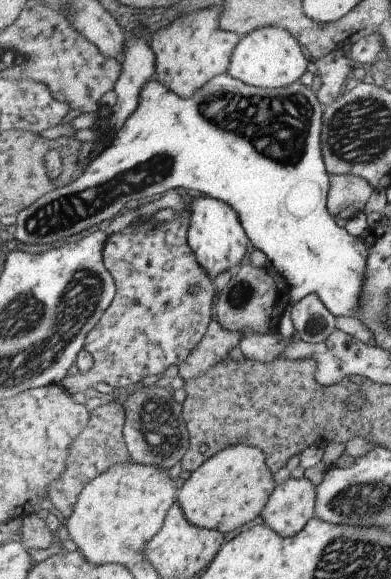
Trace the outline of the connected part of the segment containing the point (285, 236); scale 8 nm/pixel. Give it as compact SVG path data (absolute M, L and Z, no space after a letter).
M230 72L216 76L211 83L207 83L201 91L195 93L191 98L179 96L174 90L171 90L166 84L159 82L156 78L151 79L143 87L141 93L141 102L135 114L127 120L125 126L118 131L115 140L109 140L106 144L106 150L98 158L92 158L89 161L87 171L75 181L64 187L59 187L49 194L46 194L41 200L38 200L33 206L22 210L19 213L19 232L17 238L21 238L27 244L57 244L63 238L69 238L73 234L79 234L83 230L89 230L109 218L115 219L120 215L121 210L125 208L125 203L131 198L142 199L146 196L153 196L165 190L177 189L182 187L191 190L198 190L204 195L224 200L232 204L235 210L242 217L246 231L250 236L250 240L254 246L262 250L269 258L269 261L277 268L280 274L287 280L291 294L291 304L287 306L287 310L283 312L279 324L275 328L276 334L280 340L289 338L296 330L292 318L292 304L303 300L311 293L317 293L327 303L327 306L335 313L335 316L362 316L362 298L365 291L365 284L368 276L368 260L370 259L370 250L366 240L363 237L354 235L350 230L337 224L337 219L330 211L330 192L332 189L332 175L326 163L326 156L322 143L322 134L325 120L325 105L322 103L320 96L313 92L311 86L302 84L301 81L293 83L290 87L281 87L279 89L268 89L257 85L250 85L244 80L235 78Z

